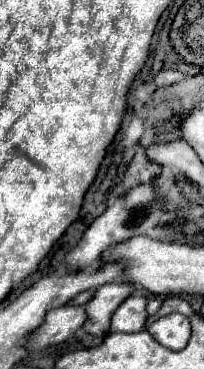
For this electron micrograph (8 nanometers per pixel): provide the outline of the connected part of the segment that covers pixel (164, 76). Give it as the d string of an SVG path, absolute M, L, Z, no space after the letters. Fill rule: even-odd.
M167 69L160 71L154 77L154 83L159 88L166 88L174 83L179 82L182 79L183 79L183 73L174 69Z

